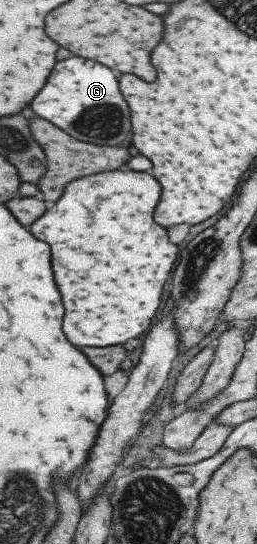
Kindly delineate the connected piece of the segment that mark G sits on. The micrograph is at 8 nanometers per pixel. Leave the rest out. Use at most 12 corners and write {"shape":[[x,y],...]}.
{"shape":[[80,56],[54,68],[32,108],[82,142],[132,132],[114,70]]}

